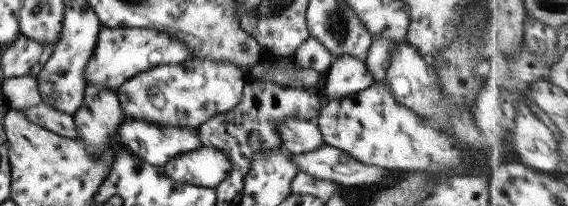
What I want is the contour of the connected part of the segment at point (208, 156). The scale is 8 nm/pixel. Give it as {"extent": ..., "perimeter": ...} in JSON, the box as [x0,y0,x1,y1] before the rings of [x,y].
{"extent":[164,146,231,188],"perimeter":[[[215,146],[179,154],[164,165],[165,173],[176,182],[202,188],[215,188],[229,175],[231,160]]]}

